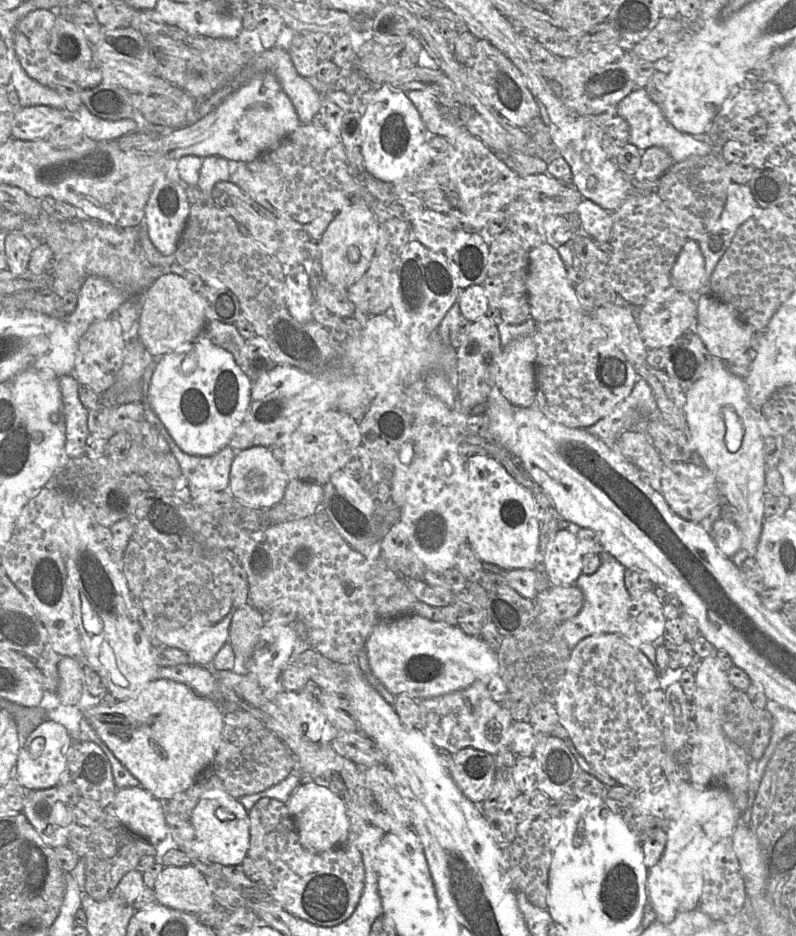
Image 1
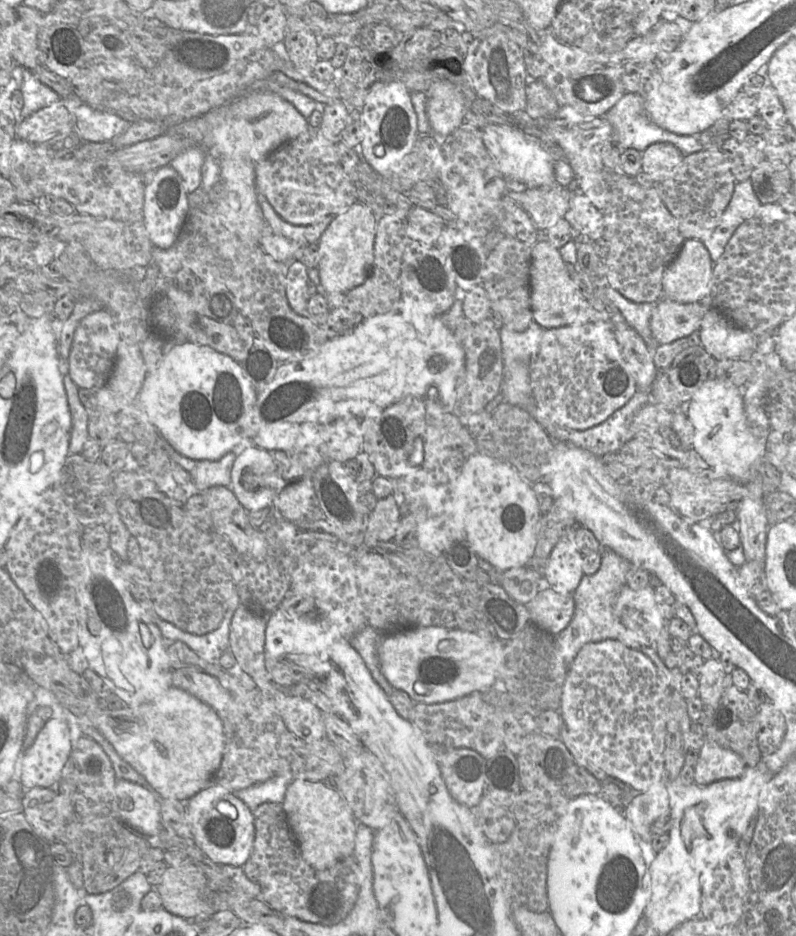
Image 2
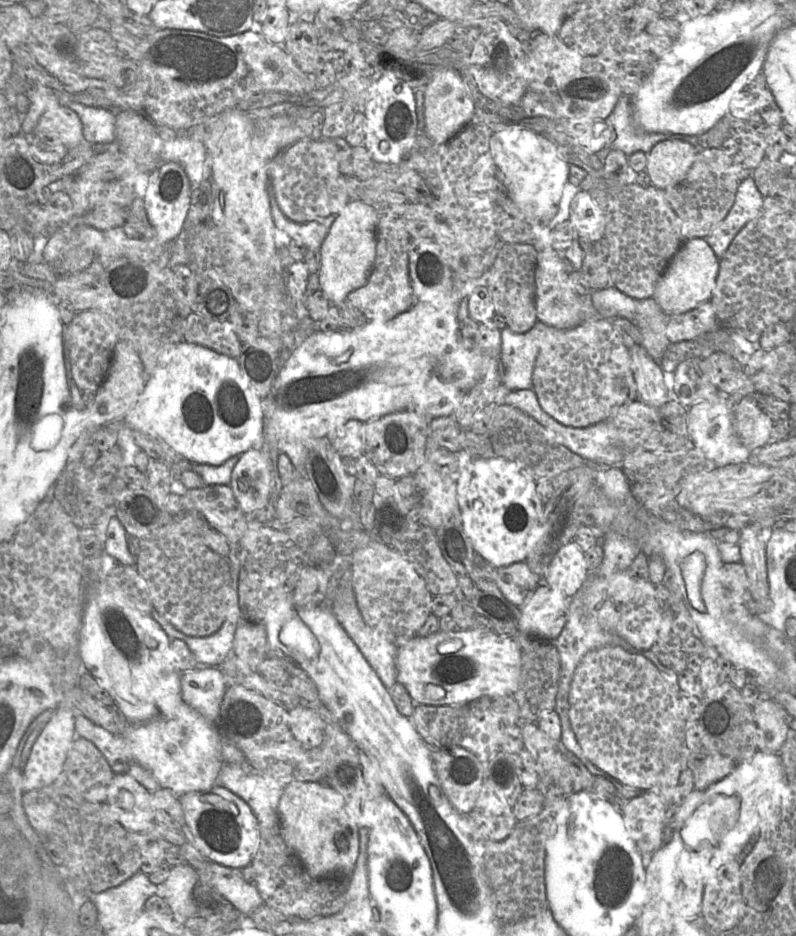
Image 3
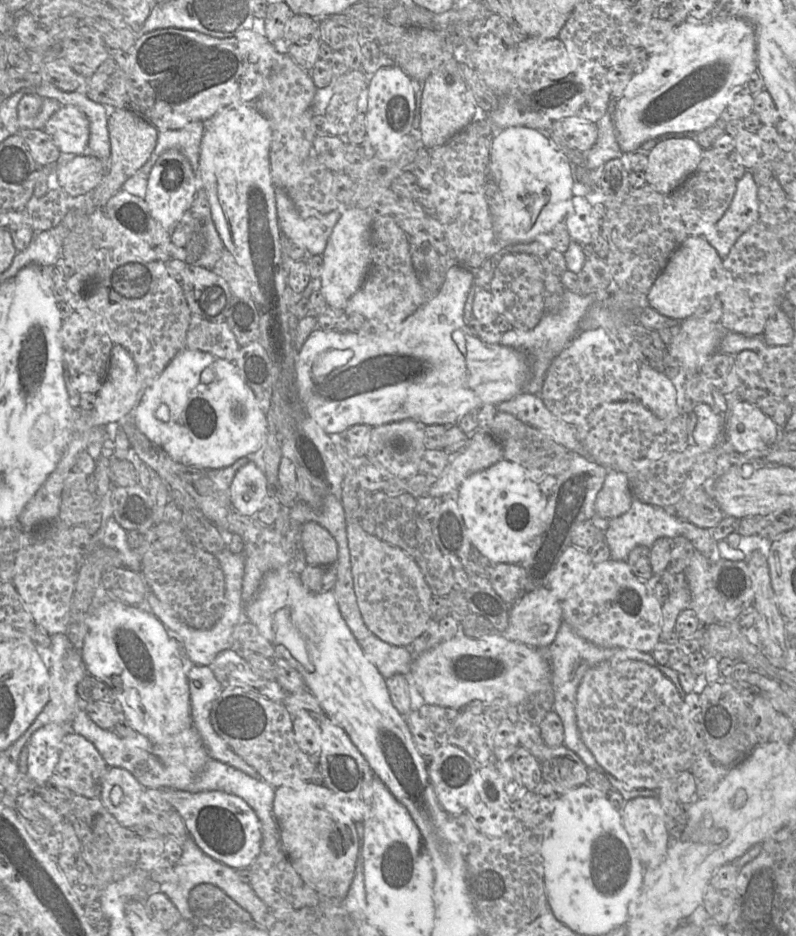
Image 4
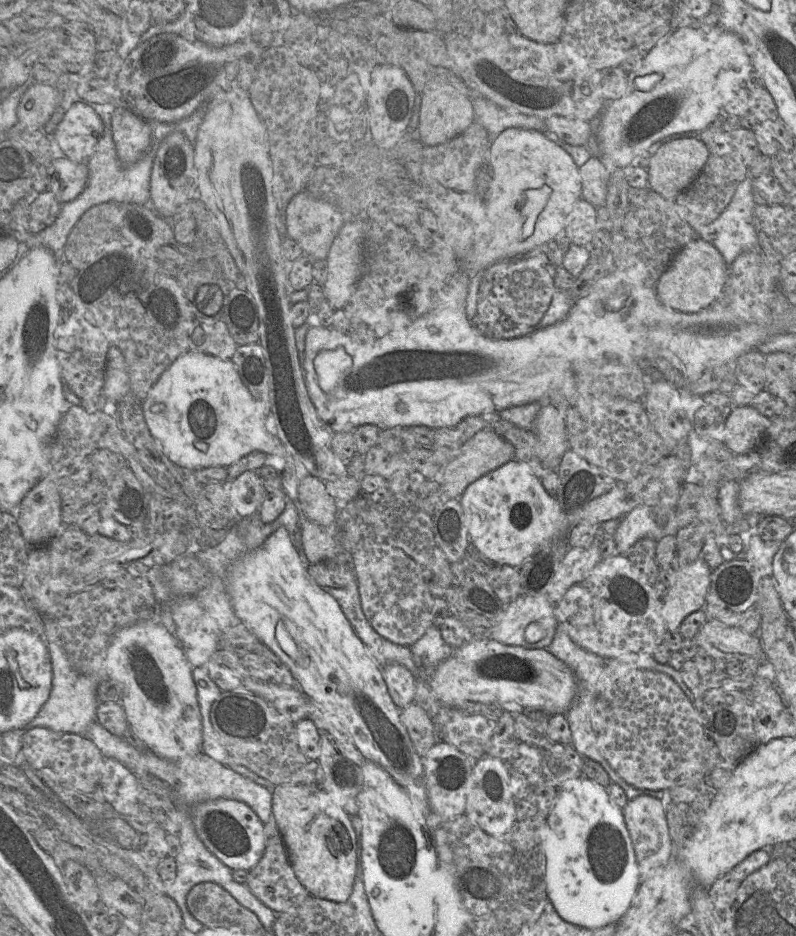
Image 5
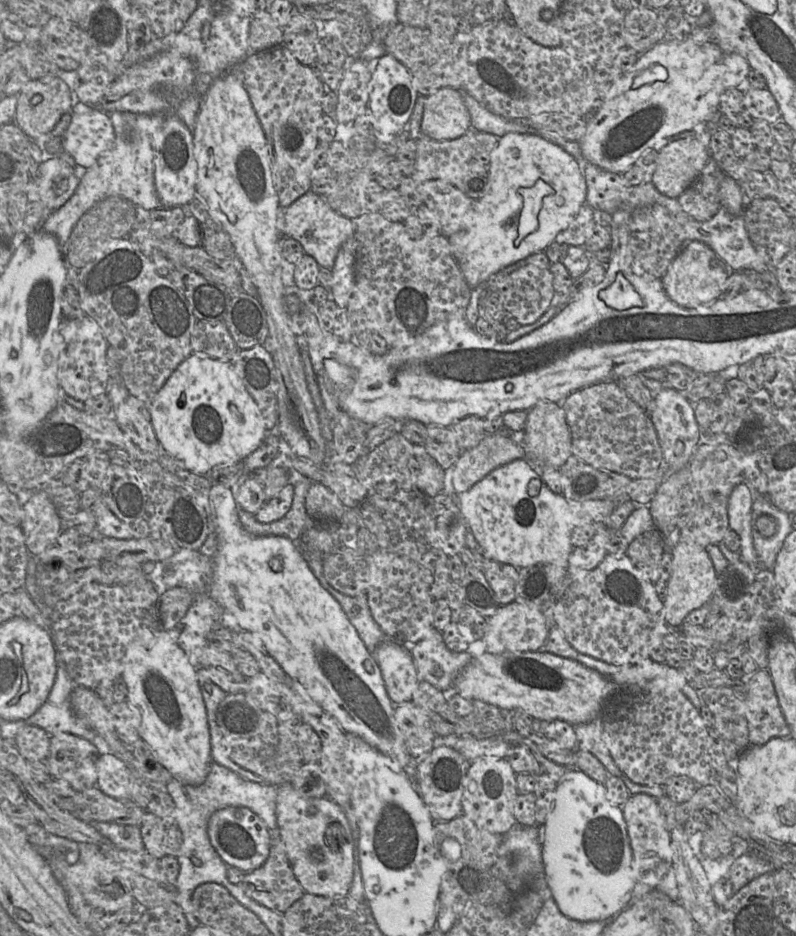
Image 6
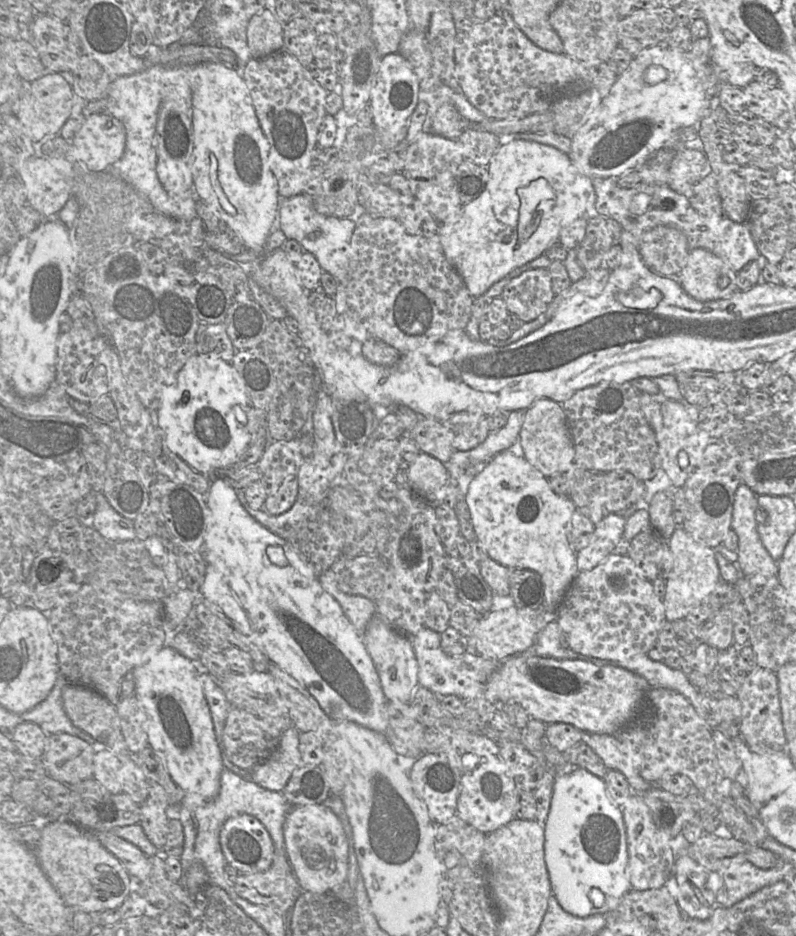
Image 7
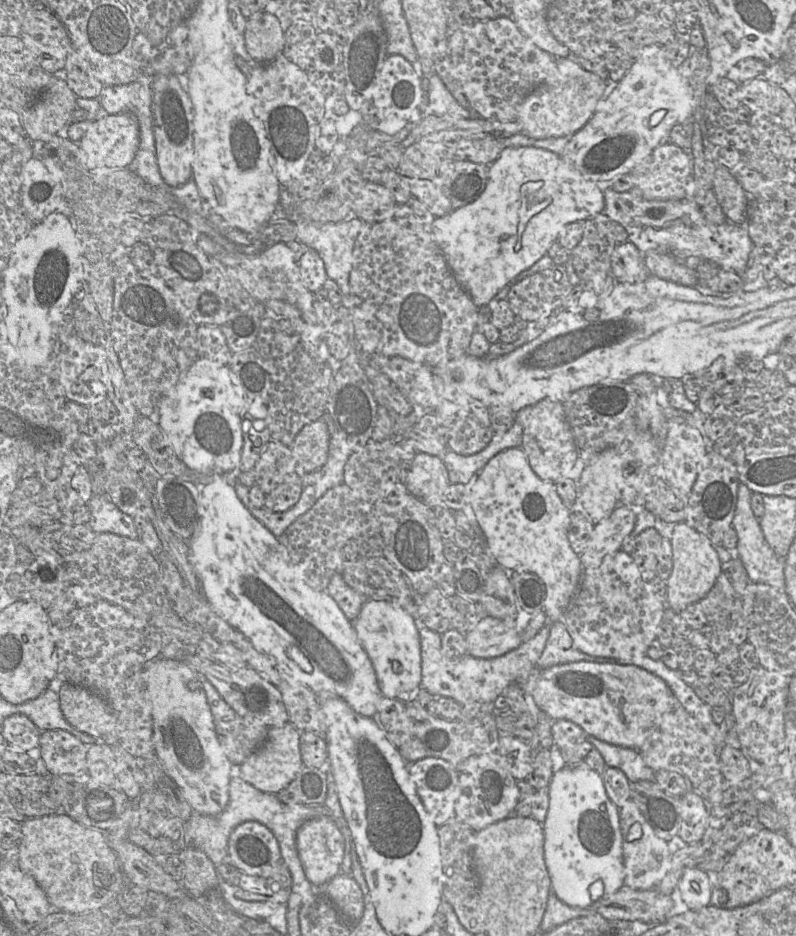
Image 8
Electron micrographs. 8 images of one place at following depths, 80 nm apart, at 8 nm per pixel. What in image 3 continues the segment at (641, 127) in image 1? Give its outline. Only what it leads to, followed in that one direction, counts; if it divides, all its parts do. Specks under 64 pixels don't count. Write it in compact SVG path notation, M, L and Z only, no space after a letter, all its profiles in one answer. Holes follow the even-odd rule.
M621 95L606 121L613 131L613 140L608 147L597 152L602 160L605 159L609 149L621 150L627 156L638 151L648 153L658 142L673 137L698 148L698 136L671 136L642 130L634 119L632 97L626 95Z

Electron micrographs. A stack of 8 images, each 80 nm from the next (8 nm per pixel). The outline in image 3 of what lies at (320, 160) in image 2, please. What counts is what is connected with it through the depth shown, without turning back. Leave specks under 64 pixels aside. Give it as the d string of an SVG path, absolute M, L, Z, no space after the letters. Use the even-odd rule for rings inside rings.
M302 139L281 151L268 163L268 175L276 202L283 214L296 223L338 215L350 202L346 178L321 139Z

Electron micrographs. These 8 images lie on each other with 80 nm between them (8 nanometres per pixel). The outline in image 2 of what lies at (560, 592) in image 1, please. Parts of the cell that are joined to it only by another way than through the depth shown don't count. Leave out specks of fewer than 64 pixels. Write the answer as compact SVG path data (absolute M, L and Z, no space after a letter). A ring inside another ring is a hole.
M550 587L539 591L536 596L526 604L529 611L530 622L557 636L572 620L574 614L573 594L560 594Z

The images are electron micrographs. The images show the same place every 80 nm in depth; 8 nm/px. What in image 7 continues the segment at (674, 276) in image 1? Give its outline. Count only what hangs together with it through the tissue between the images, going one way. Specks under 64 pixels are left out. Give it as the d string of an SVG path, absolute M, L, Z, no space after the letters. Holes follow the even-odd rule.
M703 248L689 251L686 264L676 279L684 291L698 301L728 298L739 291L736 272L723 259Z

